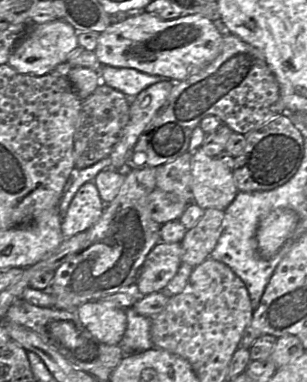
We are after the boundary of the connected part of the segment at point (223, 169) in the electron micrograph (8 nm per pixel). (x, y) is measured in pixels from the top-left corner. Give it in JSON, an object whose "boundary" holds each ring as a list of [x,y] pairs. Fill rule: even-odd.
{"boundary":[[[200,147],[192,157],[193,203],[203,209],[217,208],[225,211],[239,192],[232,170],[215,157],[207,155]]]}

